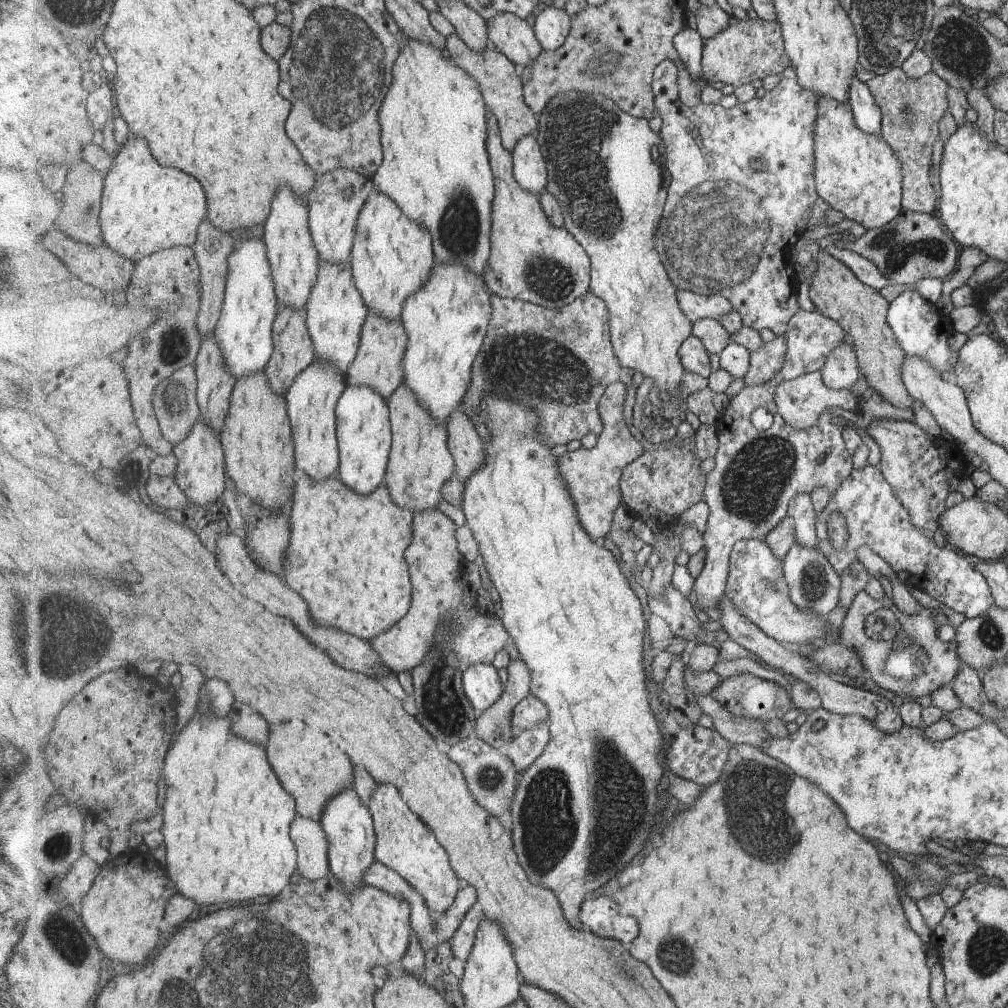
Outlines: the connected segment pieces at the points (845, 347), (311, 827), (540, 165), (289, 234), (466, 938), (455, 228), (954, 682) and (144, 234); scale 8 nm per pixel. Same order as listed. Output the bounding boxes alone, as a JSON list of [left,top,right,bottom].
[[821,339,861,390],[291,815,330,881],[512,134,548,196],[263,186,321,308],[450,906,482,962],[373,38,496,276],[951,662,983,711],[101,136,207,260]]

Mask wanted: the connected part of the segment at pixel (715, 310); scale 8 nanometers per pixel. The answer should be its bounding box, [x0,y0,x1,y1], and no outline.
[678,289,734,322]

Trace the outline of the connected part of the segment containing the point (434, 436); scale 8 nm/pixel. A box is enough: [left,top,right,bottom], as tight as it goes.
[384,382,456,513]

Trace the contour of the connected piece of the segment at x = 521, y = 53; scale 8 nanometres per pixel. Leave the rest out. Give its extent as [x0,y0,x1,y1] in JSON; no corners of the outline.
[488,13,543,69]

